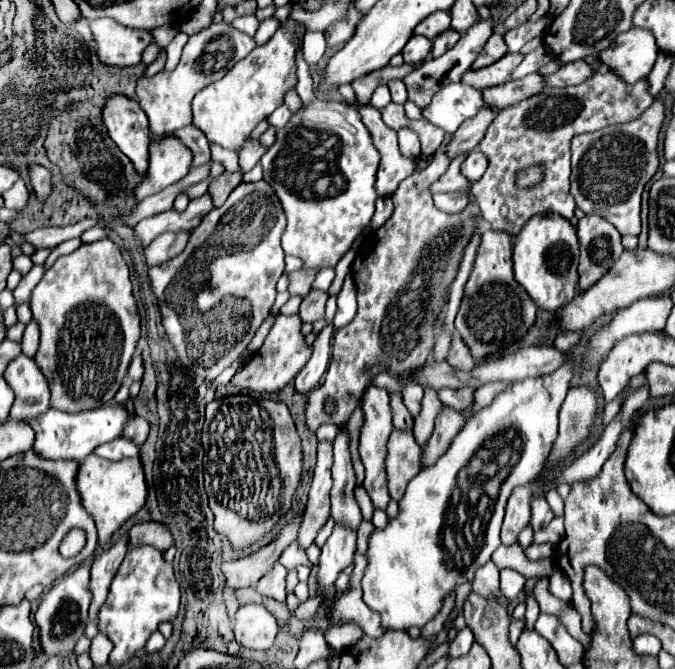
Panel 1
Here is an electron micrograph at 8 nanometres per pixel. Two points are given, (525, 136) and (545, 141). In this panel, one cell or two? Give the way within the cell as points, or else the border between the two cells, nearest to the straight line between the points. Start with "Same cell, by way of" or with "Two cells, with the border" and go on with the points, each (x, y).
Same cell, by way of (535, 134)

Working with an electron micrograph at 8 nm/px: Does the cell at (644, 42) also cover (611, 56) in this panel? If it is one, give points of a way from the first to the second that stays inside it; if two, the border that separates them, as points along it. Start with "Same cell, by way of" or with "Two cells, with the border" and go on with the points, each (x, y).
Same cell, by way of (638, 49)

